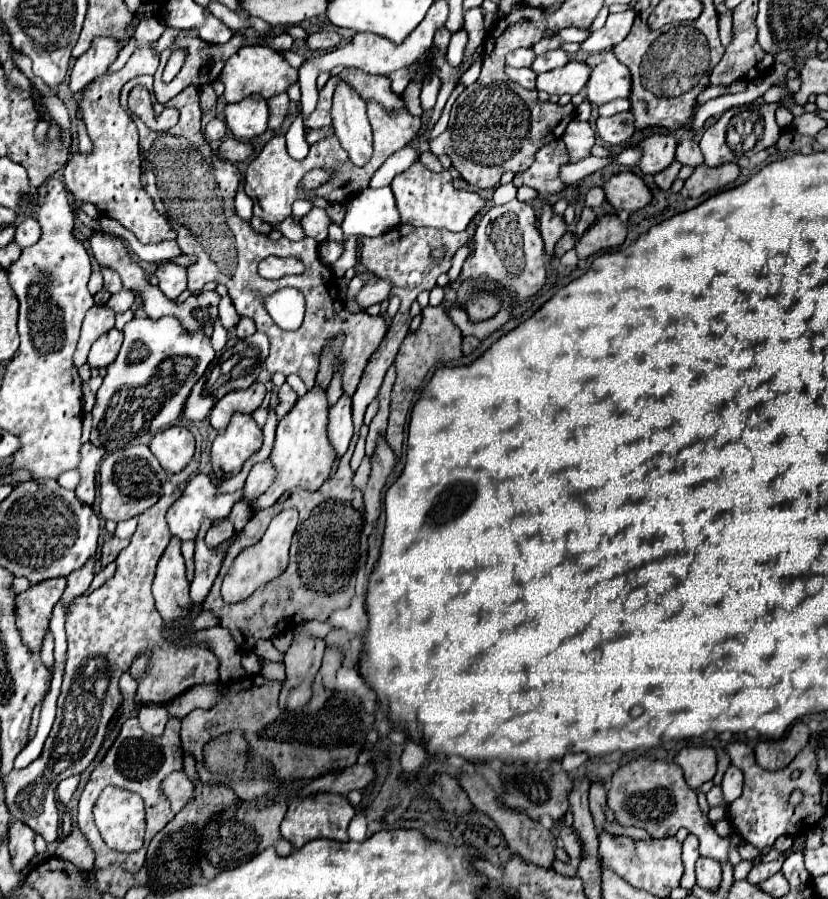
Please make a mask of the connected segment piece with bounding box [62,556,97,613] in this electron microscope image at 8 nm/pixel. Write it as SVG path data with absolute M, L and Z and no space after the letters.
M93 556L91 560L87 560L87 564L85 564L83 568L71 572L66 578L67 587L62 596L66 613L71 600L73 600L75 596L81 596L81 594L89 588L91 580L93 580L93 576L95 576L95 564L97 564L97 556Z

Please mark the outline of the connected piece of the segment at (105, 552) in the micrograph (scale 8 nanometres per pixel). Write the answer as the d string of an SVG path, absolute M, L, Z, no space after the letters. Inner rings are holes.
M111 536L111 538L103 544L103 548L101 548L101 564L107 566L109 562L113 562L113 560L117 558L117 554L119 554L127 544L129 544L129 540L121 540L121 538L117 538L117 536Z

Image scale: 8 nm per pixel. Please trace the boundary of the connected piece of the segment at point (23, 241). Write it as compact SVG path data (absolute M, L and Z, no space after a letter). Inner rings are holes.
M27 218L23 222L17 224L17 234L15 234L15 242L21 248L29 248L33 246L37 240L41 238L41 226L35 218Z

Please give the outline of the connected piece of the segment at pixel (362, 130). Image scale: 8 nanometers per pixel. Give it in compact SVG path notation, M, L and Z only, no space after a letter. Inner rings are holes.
M339 82L335 90L331 116L335 136L347 150L349 160L359 168L365 166L373 154L373 138L367 108L365 102L355 94L355 90L345 86L345 82Z

